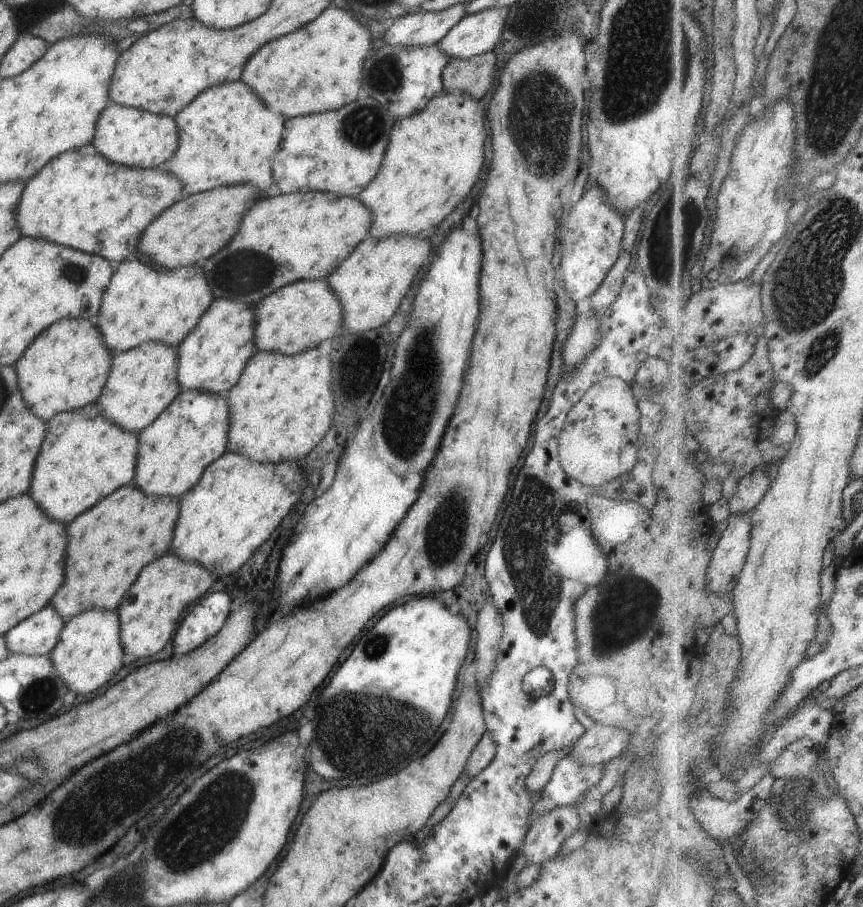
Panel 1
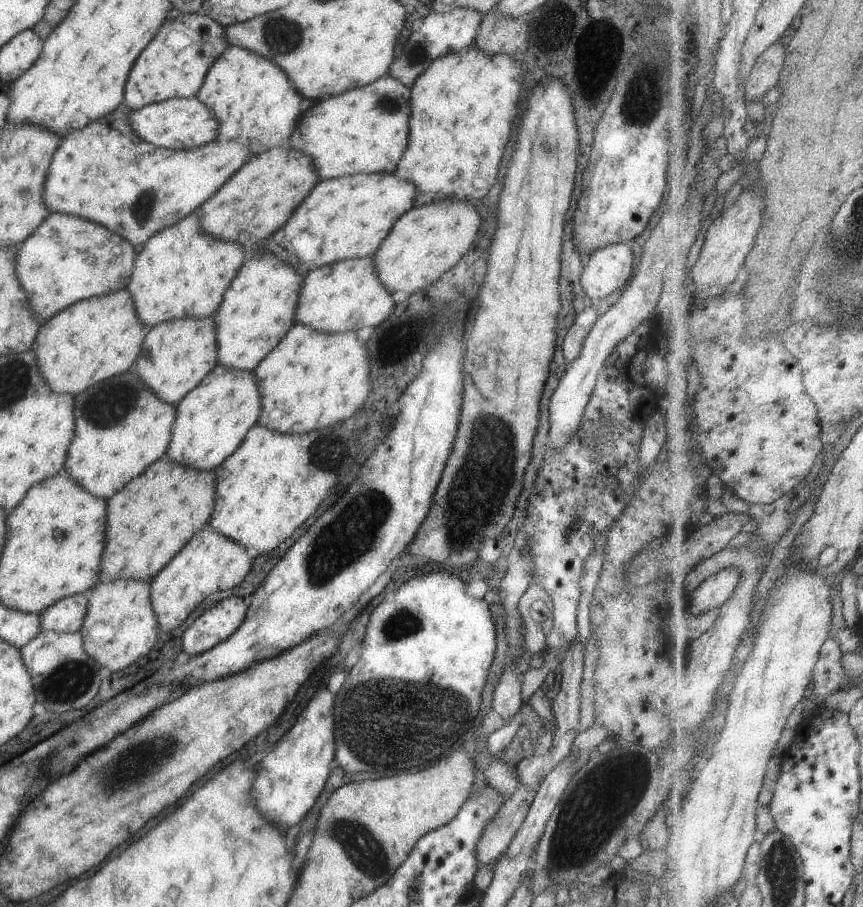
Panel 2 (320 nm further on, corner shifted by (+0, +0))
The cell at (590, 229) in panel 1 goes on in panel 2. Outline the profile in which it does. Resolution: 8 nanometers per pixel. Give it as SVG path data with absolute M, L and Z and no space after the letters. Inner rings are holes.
M615 243L598 248L585 259L587 264L580 274L582 291L594 302L604 298L627 284L635 270L635 260L631 249L625 243Z

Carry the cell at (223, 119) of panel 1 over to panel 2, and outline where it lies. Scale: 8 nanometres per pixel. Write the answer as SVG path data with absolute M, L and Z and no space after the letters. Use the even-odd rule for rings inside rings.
M229 45L210 64L195 98L206 104L218 120L218 135L215 141L224 143L243 139L250 144L252 156L271 147L287 147L290 136L297 126L299 114L305 105L302 96L295 90L290 78L271 59L235 45Z

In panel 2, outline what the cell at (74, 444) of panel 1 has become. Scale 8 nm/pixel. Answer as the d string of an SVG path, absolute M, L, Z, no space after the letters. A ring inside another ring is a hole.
M133 370L133 372L125 372L125 374L115 374L115 376L111 376L111 378L103 380L103 382L97 382L97 384L85 388L83 392L79 392L79 394L75 396L73 410L75 410L74 435L71 444L66 448L66 459L64 462L65 470L62 470L62 472L67 473L76 483L79 483L79 486L83 486L89 494L95 494L97 498L109 498L111 494L115 494L115 490L119 490L119 486L125 486L133 476L141 474L155 458L159 458L159 456L165 452L165 448L167 448L170 439L170 426L173 424L176 415L175 406L157 398L147 386L144 385L142 378L135 370Z

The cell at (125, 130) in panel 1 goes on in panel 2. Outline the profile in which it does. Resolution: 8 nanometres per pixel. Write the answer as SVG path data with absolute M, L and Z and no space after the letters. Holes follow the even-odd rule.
M195 96L173 97L161 102L149 103L140 109L129 109L128 123L134 133L145 142L172 151L185 151L209 141L218 135L218 120L213 113Z

